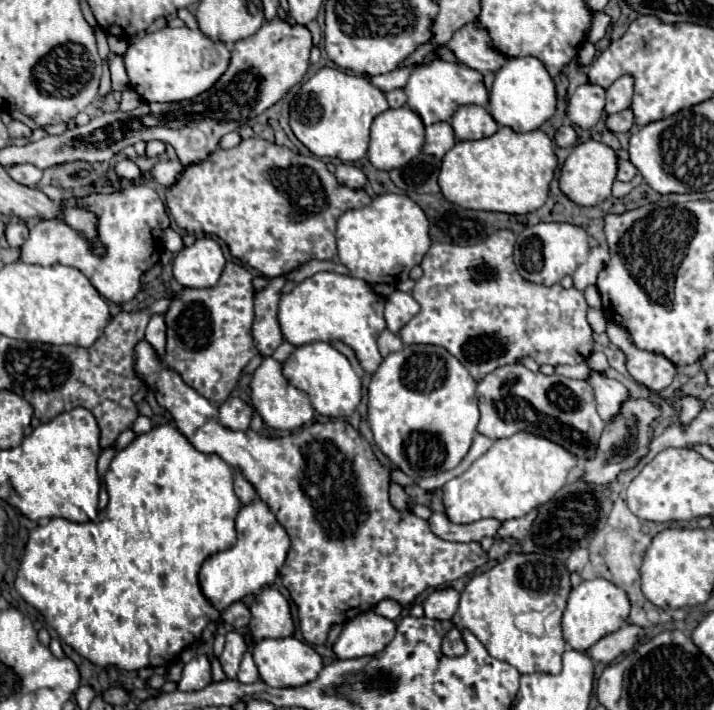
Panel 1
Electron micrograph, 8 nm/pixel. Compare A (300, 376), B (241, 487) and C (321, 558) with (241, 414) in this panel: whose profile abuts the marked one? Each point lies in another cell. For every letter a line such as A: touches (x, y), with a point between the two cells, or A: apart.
A: apart
B: apart
C: touches (228, 427)

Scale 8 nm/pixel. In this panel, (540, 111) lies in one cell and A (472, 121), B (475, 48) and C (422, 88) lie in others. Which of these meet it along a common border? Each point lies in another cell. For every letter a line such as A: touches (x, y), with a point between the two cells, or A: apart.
A: touches (492, 117)
B: touches (502, 65)
C: touches (488, 98)

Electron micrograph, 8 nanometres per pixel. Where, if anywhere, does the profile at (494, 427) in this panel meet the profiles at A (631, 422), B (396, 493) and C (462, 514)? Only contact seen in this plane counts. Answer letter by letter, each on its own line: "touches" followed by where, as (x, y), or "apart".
A: touches (597, 445)
B: apart
C: touches (542, 437)

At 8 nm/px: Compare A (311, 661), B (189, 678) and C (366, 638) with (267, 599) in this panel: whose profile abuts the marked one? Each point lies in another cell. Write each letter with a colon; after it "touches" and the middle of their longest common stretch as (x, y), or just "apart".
A: touches (274, 638)
B: apart
C: apart

